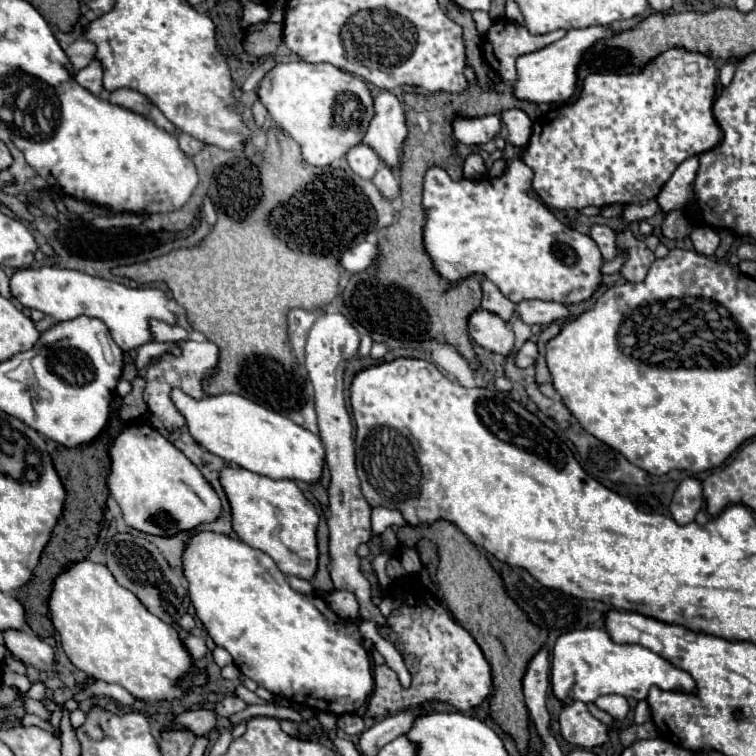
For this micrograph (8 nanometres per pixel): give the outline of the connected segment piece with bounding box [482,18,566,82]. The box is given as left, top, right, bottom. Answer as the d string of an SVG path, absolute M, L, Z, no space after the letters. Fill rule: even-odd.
M502 18L502 20L496 20L490 26L490 30L486 32L482 50L484 50L484 58L486 58L488 66L494 72L498 72L502 80L516 82L518 80L516 58L522 54L536 52L536 50L560 40L562 36L566 36L564 30L534 36L524 26Z

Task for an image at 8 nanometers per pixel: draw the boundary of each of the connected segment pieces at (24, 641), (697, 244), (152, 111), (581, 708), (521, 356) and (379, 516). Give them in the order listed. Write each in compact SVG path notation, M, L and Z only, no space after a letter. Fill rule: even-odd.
M6 630L4 640L8 650L22 660L26 666L34 666L36 670L44 672L54 672L56 670L56 660L54 660L54 650L46 642L38 640L36 634L28 634L24 630Z
M696 226L690 232L690 240L692 240L696 252L704 254L704 256L714 256L714 252L720 244L720 236L712 228L706 228L706 226Z
M118 88L110 94L110 102L112 104L118 104L118 106L124 106L124 108L130 108L138 114L144 114L148 118L152 118L154 122L160 120L160 128L168 130L168 132L176 132L176 128L166 120L166 116L140 92L136 90L128 90L128 88Z
M578 700L564 704L560 712L560 730L564 740L582 748L592 748L608 742L608 726L594 718L588 712L588 706Z
M528 340L528 342L520 348L520 352L518 352L518 356L516 356L516 364L518 364L520 368L528 368L528 366L534 366L536 358L538 358L538 346L536 346L536 342Z
M374 508L372 510L372 538L378 542L380 536L384 534L384 530L388 526L403 526L406 520L402 518L402 514L398 510L390 510L390 508Z

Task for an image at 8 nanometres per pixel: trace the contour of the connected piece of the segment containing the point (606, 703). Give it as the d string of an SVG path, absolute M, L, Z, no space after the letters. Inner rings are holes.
M598 696L594 704L616 720L624 720L628 714L628 702L624 696Z

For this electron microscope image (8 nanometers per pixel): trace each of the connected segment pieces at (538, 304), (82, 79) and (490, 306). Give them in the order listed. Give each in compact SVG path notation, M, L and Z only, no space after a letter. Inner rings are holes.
M524 300L518 304L518 316L526 324L552 324L556 320L568 318L568 306L560 302L544 302L544 300Z
M94 58L86 68L82 68L76 74L76 82L84 88L88 88L92 94L102 94L104 86L102 86L102 66L100 60Z
M482 278L482 292L484 292L482 310L500 316L504 322L508 322L514 316L516 306L504 294L500 294L500 290L492 282L488 282L486 278Z

